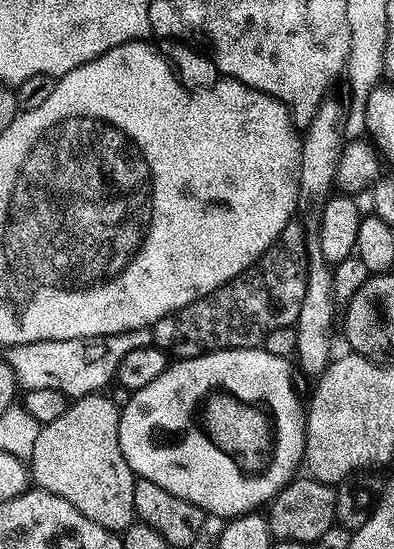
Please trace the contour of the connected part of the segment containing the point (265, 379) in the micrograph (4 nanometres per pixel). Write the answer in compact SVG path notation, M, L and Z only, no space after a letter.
M231 347L225 351L211 351L205 355L199 355L193 359L177 359L169 362L150 385L132 392L130 405L120 408L120 428L118 437L122 445L122 453L130 464L133 472L139 478L154 481L154 485L162 485L166 493L174 493L174 497L182 497L182 501L190 501L198 505L209 516L224 515L223 517L235 517L255 512L263 508L276 498L276 494L291 483L296 471L301 470L304 458L304 420L306 407L300 403L300 395L296 392L296 383L292 380L292 367L288 359L274 357L274 353L265 351L260 347Z

